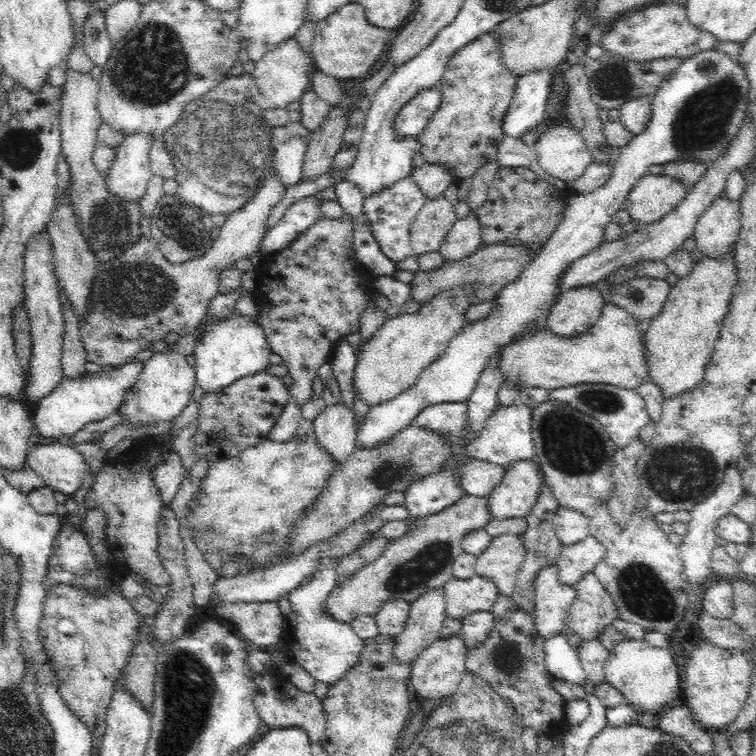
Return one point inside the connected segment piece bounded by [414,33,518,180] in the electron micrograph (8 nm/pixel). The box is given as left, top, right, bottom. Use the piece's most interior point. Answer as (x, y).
(477, 89)

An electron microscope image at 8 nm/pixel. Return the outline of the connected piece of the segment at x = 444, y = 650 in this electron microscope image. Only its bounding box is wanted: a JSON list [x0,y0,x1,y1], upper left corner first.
[409,633,468,700]

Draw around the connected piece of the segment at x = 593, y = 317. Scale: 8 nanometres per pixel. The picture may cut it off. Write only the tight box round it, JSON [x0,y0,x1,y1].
[546,285,606,339]

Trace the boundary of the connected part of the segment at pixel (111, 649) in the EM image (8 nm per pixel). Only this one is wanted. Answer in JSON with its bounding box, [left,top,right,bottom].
[39,584,145,753]

